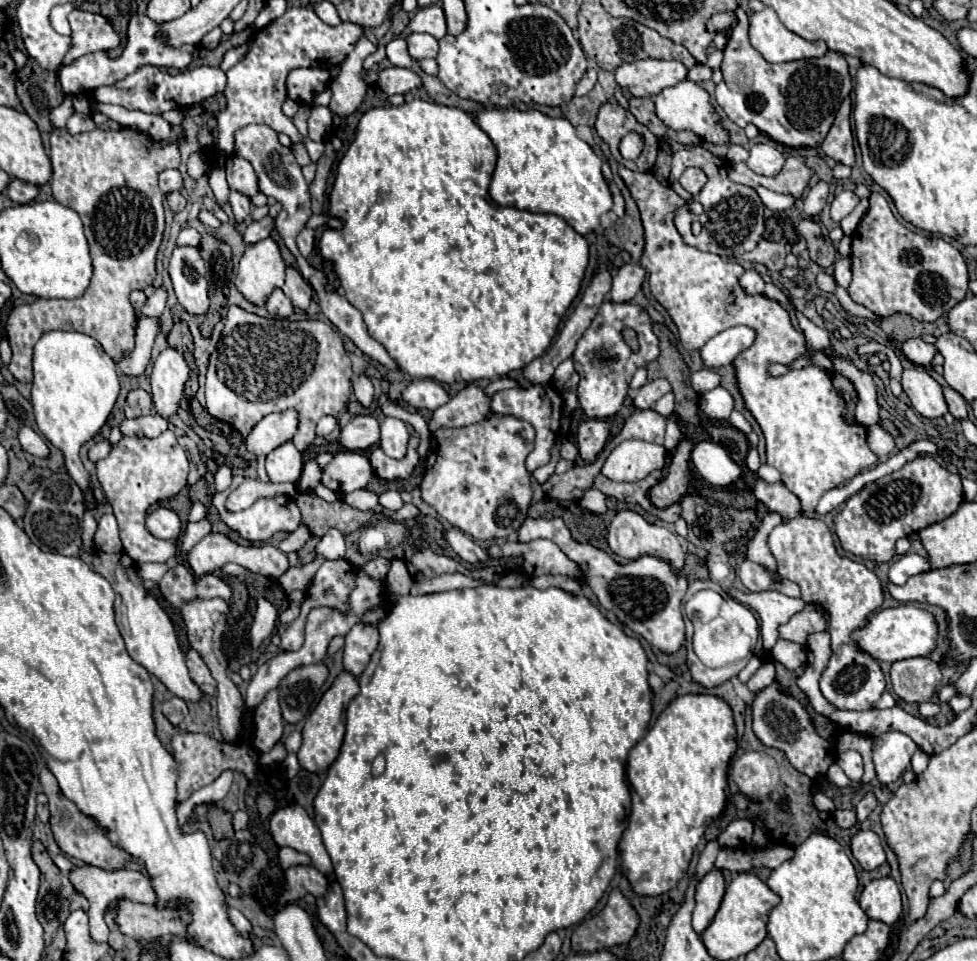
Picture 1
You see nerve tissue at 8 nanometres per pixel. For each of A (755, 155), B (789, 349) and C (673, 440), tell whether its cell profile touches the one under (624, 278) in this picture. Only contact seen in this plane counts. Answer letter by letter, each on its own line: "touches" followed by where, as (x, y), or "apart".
A: apart
B: touches (644, 268)
C: apart

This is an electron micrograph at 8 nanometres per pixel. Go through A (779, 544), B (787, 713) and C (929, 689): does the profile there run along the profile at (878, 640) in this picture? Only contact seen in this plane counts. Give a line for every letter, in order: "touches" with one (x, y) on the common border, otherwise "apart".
A: touches (856, 642)
B: apart
C: touches (910, 657)

